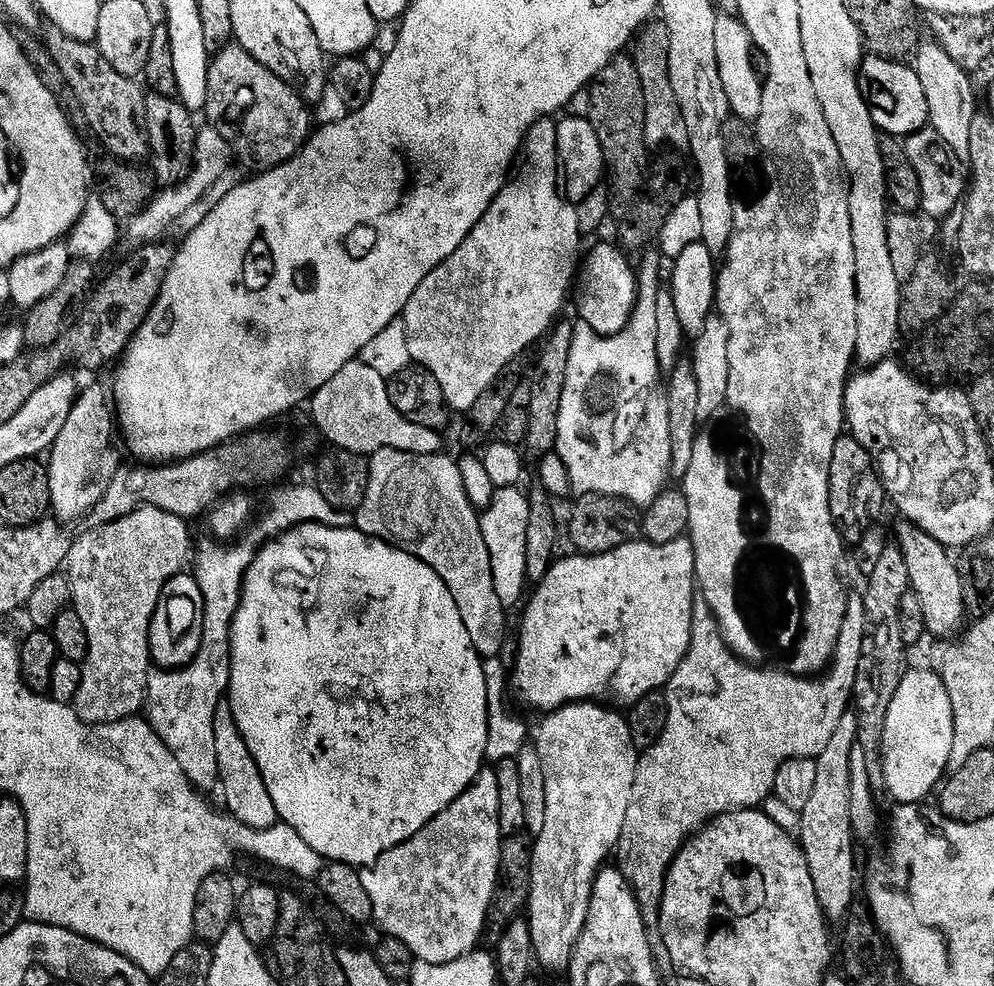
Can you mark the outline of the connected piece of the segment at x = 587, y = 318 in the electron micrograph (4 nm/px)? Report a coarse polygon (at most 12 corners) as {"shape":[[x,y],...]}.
{"shape":[[587,249],[574,284],[577,317],[618,334],[636,309],[625,249]]}

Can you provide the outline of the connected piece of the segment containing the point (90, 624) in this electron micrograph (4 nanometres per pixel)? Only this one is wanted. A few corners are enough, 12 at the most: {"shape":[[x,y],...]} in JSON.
{"shape":[[141,506],[73,539],[78,718],[143,709],[150,622],[189,521]]}

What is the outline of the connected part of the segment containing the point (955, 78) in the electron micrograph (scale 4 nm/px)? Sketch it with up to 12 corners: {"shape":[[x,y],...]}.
{"shape":[[940,44],[914,53],[928,122],[957,161],[978,111],[969,69]]}

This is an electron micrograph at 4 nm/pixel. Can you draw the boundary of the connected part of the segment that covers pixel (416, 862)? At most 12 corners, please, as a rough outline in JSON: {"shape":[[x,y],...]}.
{"shape":[[498,778],[361,874],[417,961],[477,951],[500,879]]}

